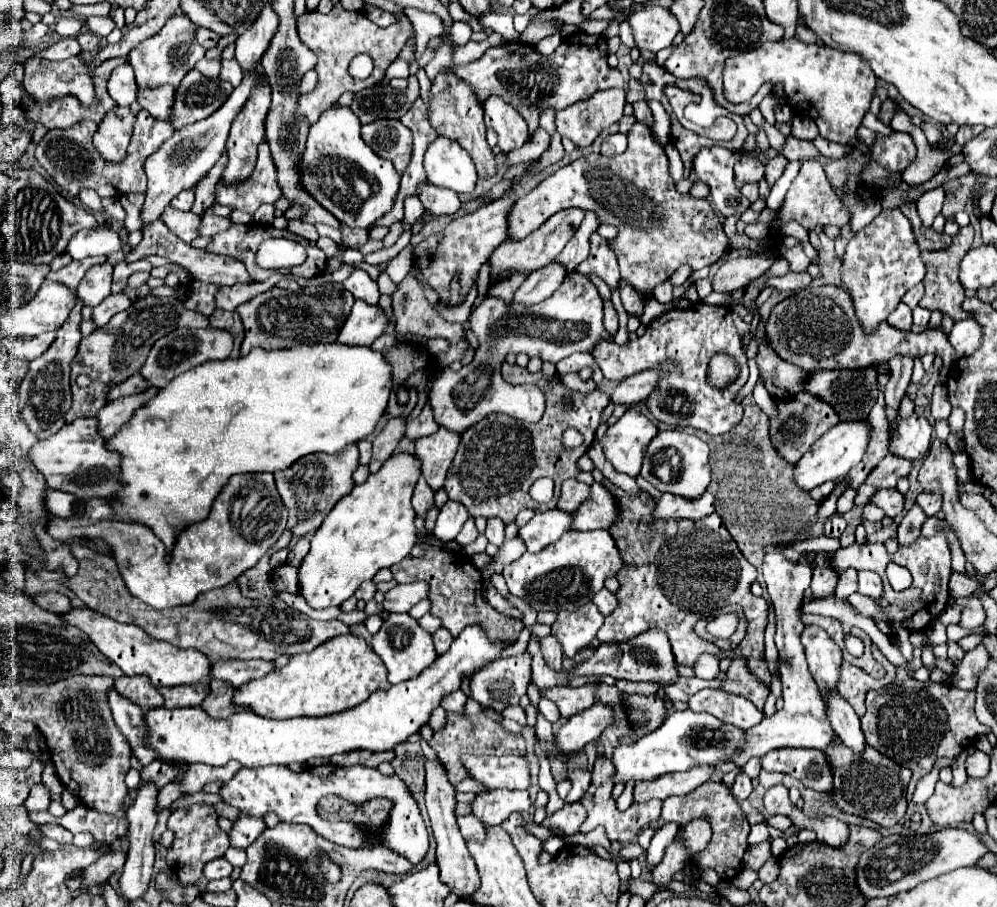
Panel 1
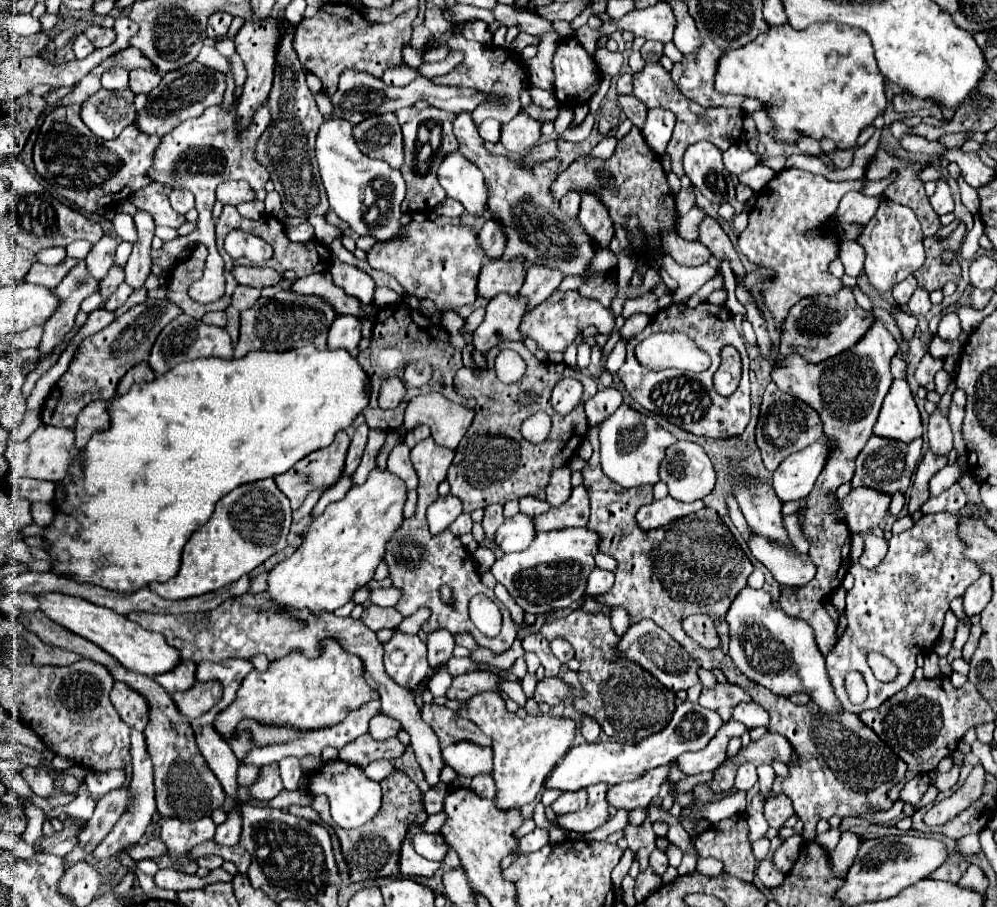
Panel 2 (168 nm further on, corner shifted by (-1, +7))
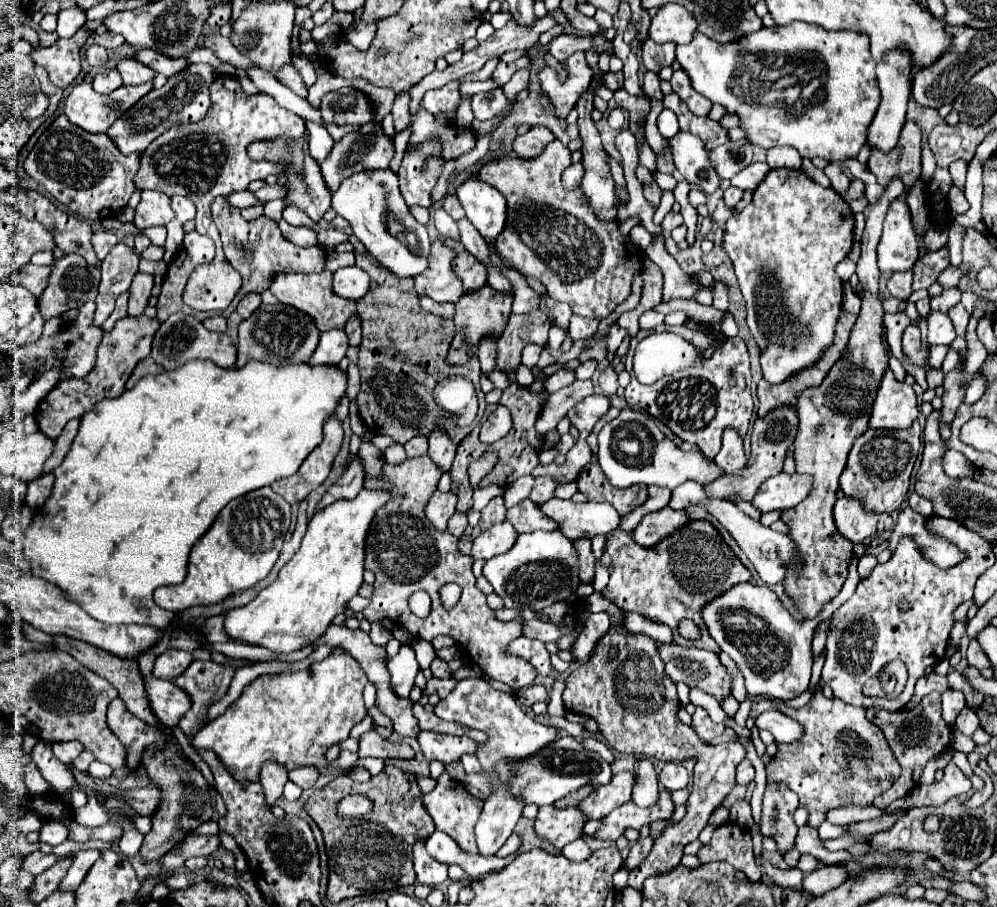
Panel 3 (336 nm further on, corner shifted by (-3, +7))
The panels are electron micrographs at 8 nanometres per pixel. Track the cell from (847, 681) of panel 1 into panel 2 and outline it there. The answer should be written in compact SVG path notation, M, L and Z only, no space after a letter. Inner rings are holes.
M967 507L955 511L955 513L933 513L933 515L923 515L919 521L915 521L915 525L899 535L893 535L889 541L889 551L885 555L885 559L875 567L875 569L865 569L859 563L851 563L849 573L855 577L855 585L853 589L847 591L847 609L845 609L845 617L847 617L847 629L843 633L843 637L839 639L839 643L835 645L833 651L829 651L825 655L825 667L827 667L827 675L829 681L833 685L833 691L837 695L837 699L841 701L841 707L849 713L861 713L865 709L877 709L879 703L887 701L891 695L903 691L911 679L913 673L917 669L915 659L919 653L931 653L939 635L941 635L941 627L943 627L943 617L949 611L949 603L957 597L961 597L965 593L965 589L975 583L981 577L981 567L965 557L965 543L959 539L957 535L957 527L959 527L959 519L967 519L969 511ZM875 651L875 653L885 653L885 655L893 655L893 663L899 667L899 675L895 681L891 683L881 683L873 677L869 665L867 665L867 655ZM857 669L869 689L867 701L863 705L853 705L847 699L845 687L843 687L843 679L845 675Z

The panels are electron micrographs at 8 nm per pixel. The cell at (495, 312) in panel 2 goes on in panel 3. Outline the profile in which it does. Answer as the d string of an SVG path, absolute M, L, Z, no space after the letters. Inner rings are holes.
M483 339L481 347L477 351L483 373L489 373L495 369L495 361L497 361L497 343L495 341L497 339Z

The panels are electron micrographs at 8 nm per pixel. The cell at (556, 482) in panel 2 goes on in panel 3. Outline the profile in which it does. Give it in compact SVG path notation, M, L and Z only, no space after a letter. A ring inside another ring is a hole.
M537 477L535 487L533 487L533 491L531 491L529 499L531 499L533 503L545 503L545 501L549 501L549 499L553 497L553 493L555 493L555 489L557 489L557 487L559 487L559 485L555 485L555 483L553 483L553 479Z

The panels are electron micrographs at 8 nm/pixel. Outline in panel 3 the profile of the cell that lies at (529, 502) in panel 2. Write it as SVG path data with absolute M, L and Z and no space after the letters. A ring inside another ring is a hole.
M549 499L539 509L559 523L559 529L571 539L607 535L619 527L619 515L609 503L573 503L565 499Z

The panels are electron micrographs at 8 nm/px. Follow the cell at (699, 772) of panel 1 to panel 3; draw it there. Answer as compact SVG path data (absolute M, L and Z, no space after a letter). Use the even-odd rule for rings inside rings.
M621 771L613 775L613 781L609 785L595 787L587 799L581 803L581 811L589 819L599 819L609 815L609 811L621 807L623 803L631 801L635 787L635 775L629 771Z

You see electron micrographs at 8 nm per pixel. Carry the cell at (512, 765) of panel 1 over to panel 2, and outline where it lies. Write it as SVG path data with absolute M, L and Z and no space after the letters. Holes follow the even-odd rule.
M455 743L441 749L445 765L453 767L459 775L475 777L479 771L491 773L491 747L473 743Z

